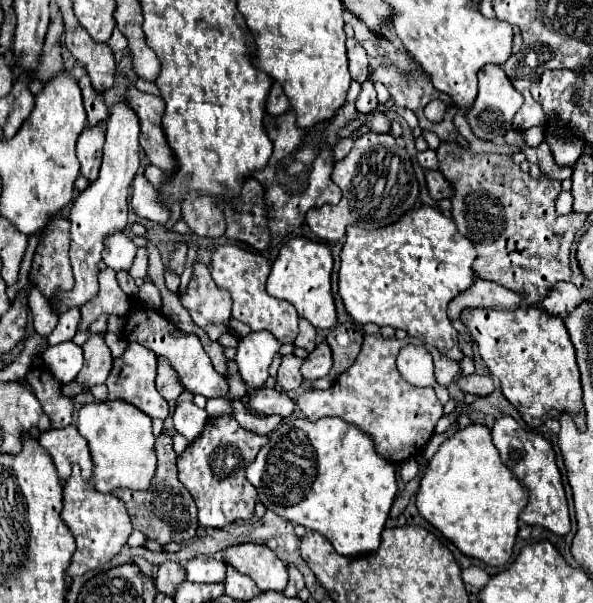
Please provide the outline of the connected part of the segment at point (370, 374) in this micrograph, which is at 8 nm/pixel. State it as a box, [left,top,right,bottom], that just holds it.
[297,334,459,462]

